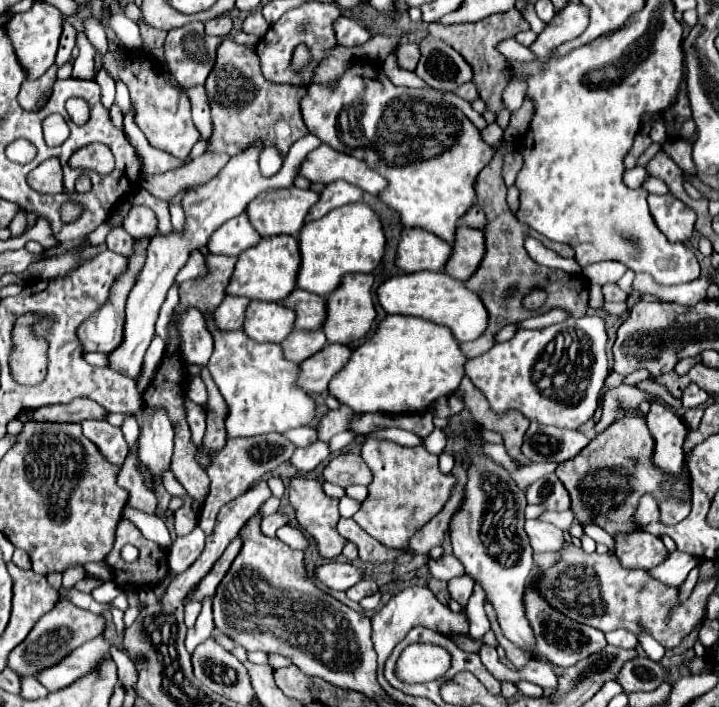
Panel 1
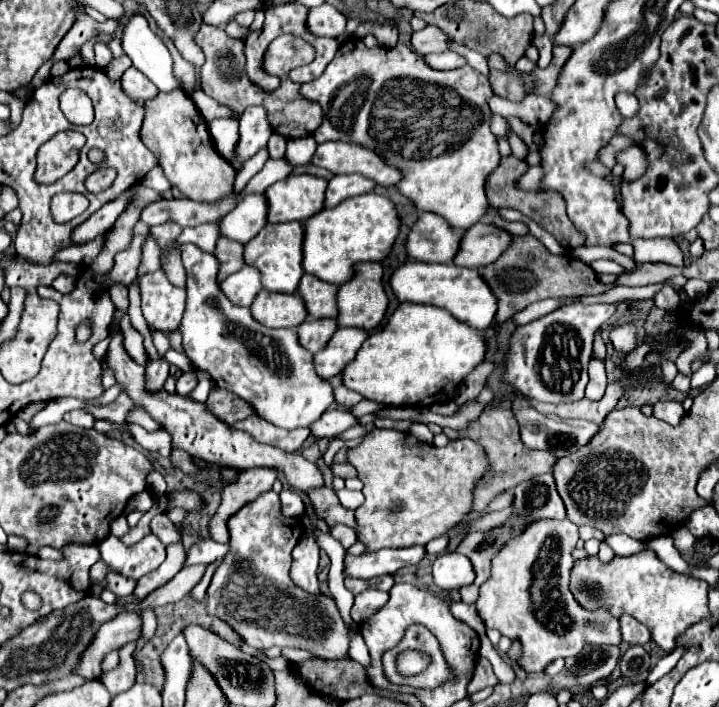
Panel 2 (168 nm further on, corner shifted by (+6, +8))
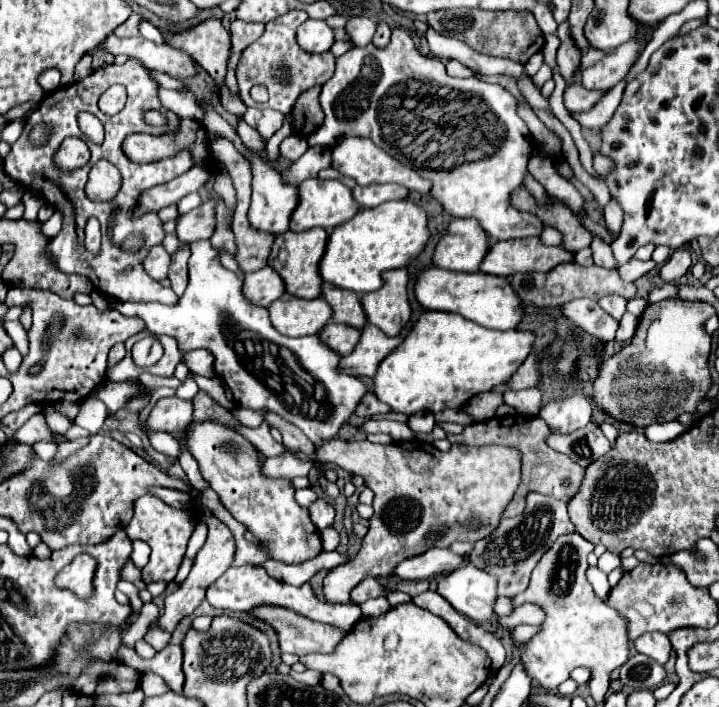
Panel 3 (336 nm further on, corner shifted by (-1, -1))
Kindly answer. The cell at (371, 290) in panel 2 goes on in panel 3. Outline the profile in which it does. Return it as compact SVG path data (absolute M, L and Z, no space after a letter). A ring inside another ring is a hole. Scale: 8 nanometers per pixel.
M407 269L385 271L383 287L363 295L361 305L367 315L367 323L379 327L385 335L395 337L411 317L411 307L405 295Z

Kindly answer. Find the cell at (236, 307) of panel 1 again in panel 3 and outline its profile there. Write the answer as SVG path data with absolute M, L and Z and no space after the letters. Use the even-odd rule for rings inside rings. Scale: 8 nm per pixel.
M263 267L259 271L247 273L243 279L243 295L249 303L267 307L271 301L279 299L283 295L283 281L271 267Z

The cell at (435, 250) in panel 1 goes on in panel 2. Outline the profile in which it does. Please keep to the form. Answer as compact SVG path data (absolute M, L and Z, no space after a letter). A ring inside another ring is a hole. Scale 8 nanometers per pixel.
M424 212L408 234L408 254L422 262L452 262L460 250L462 234L440 214Z

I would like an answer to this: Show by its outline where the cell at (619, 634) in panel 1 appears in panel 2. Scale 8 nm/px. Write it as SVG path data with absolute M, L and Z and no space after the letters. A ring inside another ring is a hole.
M624 614L620 616L620 630L622 630L622 638L626 644L648 644L652 638L648 634L648 628L642 622L636 622L636 618Z

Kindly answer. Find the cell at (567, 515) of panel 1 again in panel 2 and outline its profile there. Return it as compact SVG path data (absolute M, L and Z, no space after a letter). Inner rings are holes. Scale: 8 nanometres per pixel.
M540 520L526 528L526 532L510 540L504 550L492 562L492 578L480 586L480 598L476 602L480 618L486 622L486 628L498 628L510 640L520 642L522 656L516 660L520 668L528 674L540 674L546 670L550 662L556 658L570 658L580 654L586 642L606 644L606 646L620 646L620 620L618 616L606 614L608 610L584 610L570 592L570 570L574 566L572 550L578 542L578 526L566 520Z

